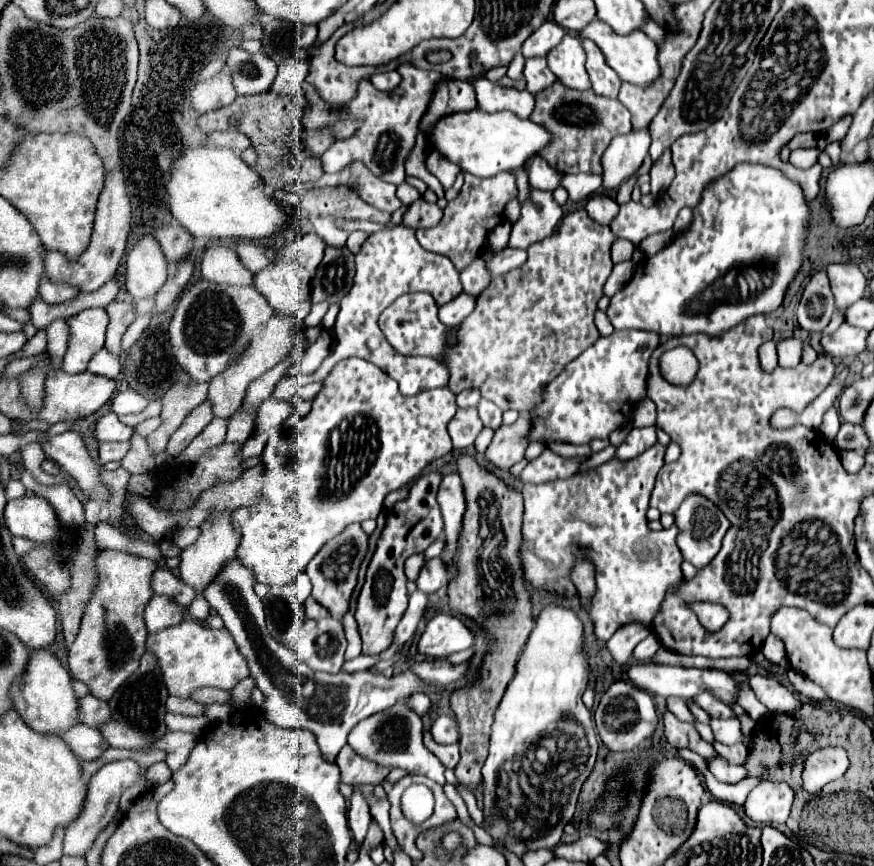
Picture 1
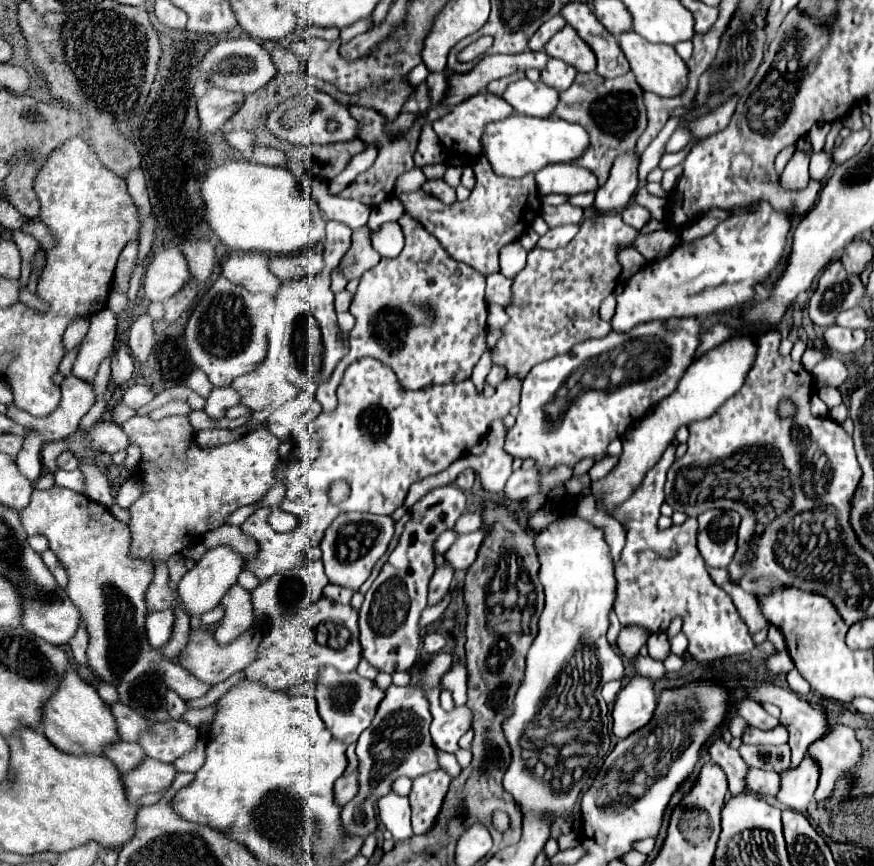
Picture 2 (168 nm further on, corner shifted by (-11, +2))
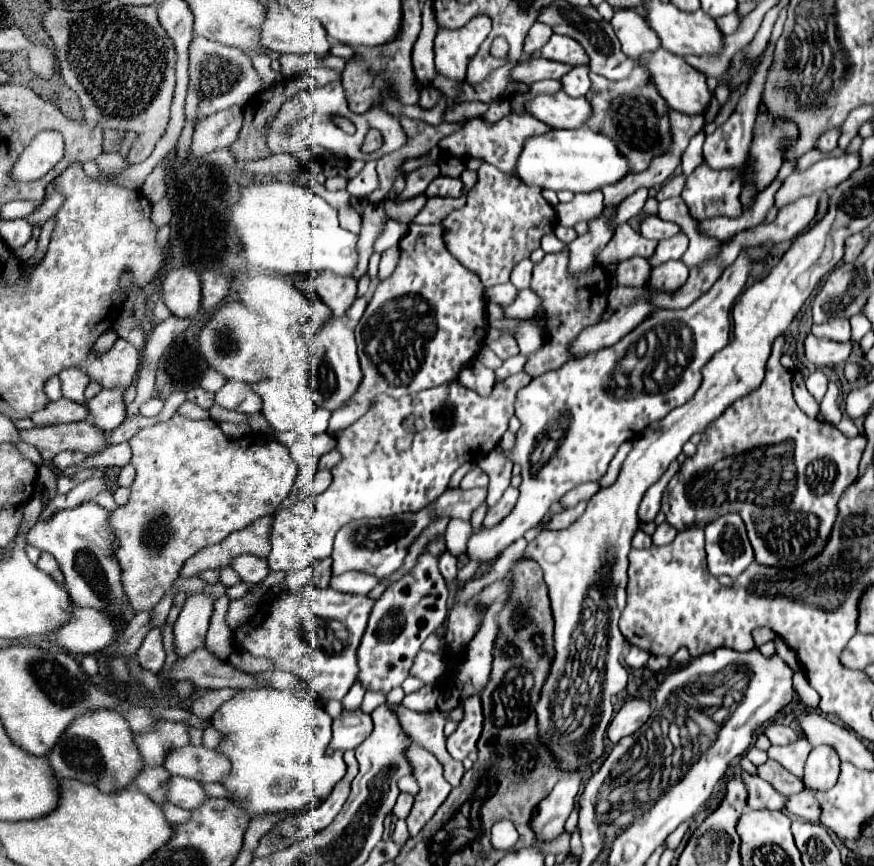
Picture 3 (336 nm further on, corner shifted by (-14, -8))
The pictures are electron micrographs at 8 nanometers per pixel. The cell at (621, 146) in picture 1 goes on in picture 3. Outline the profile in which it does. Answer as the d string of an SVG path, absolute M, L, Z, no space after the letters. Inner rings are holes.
M600 214L598 218L588 222L588 232L578 236L568 248L570 248L570 272L582 272L586 266L592 266L596 262L596 256L600 250L610 242L612 238L612 224L610 218Z

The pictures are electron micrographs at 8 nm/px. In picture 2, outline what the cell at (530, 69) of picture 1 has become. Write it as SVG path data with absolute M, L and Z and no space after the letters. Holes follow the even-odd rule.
M549 58L545 70L541 72L541 80L559 92L567 90L573 84L575 76L577 76L575 68L571 64L565 64L563 60L557 60L557 58Z

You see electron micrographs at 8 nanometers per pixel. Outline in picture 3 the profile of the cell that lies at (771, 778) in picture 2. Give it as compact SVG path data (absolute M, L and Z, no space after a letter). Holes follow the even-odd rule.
M808 790L786 796L786 812L792 816L798 816L798 818L810 820L810 822L818 822L818 810L820 810L818 802L816 802L814 794L810 794Z

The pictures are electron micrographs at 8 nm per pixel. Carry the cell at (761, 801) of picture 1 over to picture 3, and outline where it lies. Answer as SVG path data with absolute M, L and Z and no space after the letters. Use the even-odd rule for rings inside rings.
M818 746L810 752L808 762L804 766L804 786L816 792L830 790L840 774L840 760L830 746Z

